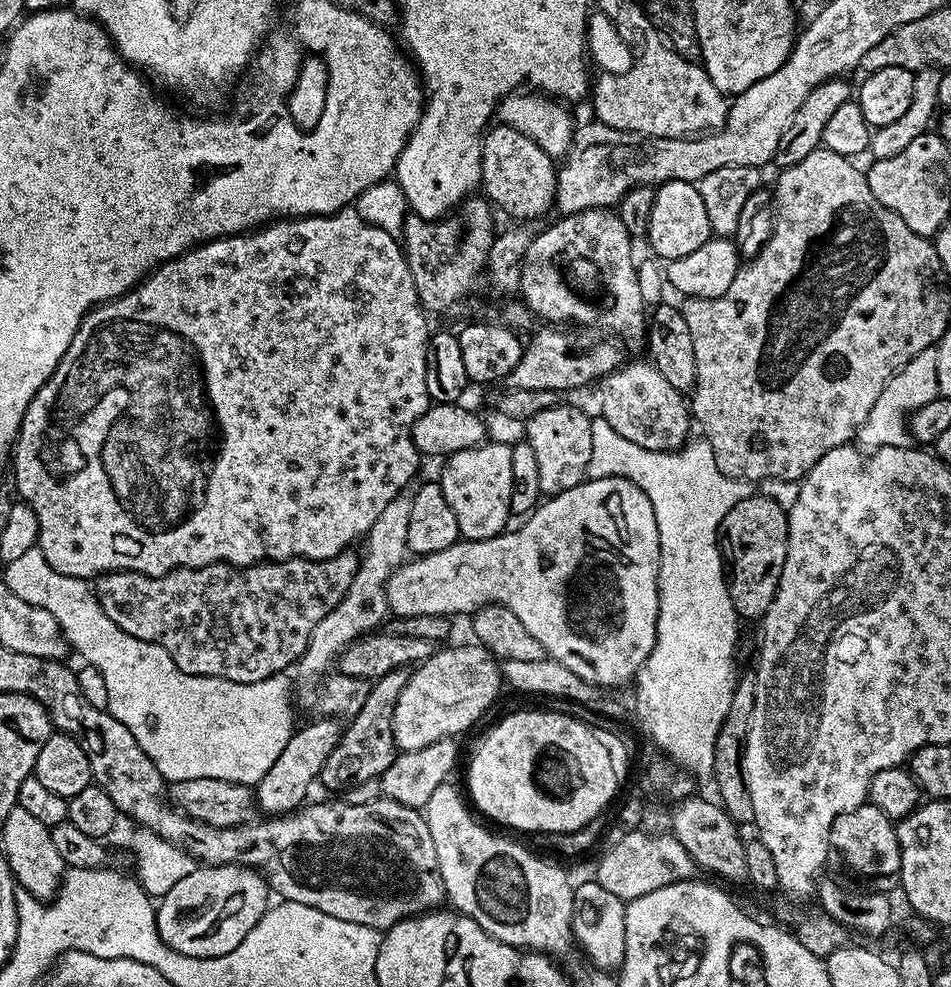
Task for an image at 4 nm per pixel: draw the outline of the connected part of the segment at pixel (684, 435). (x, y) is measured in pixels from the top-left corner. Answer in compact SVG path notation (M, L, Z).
M625 363L599 381L599 388L599 415L610 422L610 426L614 426L622 438L634 442L634 446L659 452L674 452L677 448L684 447L690 436L688 431L694 428L689 401L685 393L674 390L674 386L670 386L670 382L658 374L653 364Z

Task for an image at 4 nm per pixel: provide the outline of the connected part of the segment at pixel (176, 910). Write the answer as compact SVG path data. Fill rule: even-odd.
M213 864L211 866L198 866L186 878L182 878L173 886L166 890L164 896L159 897L156 909L156 925L158 934L166 946L178 950L178 954L187 956L197 956L199 960L206 958L218 958L230 954L234 946L258 926L258 922L264 917L265 912L270 907L270 889L265 877L261 876L255 868L250 868L246 864Z

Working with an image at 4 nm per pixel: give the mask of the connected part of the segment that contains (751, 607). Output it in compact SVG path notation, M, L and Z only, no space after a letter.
M753 494L742 498L726 518L720 523L720 535L718 537L720 557L724 559L724 575L728 578L730 590L730 602L734 602L734 610L737 617L745 621L759 621L768 613L770 602L774 602L778 582L782 578L782 566L786 562L786 546L788 545L788 514L777 506L773 499L759 494Z

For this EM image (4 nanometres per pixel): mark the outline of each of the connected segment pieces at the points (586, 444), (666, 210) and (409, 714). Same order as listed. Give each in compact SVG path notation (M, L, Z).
M561 402L553 408L534 414L526 421L526 439L534 446L538 461L538 486L545 497L557 496L578 486L588 475L590 462L590 430L593 417L580 408Z
M666 182L656 188L654 194L654 208L650 210L650 226L646 243L652 247L651 255L659 258L661 261L677 260L678 258L686 258L686 254L698 250L702 246L706 246L708 240L713 239L714 233L710 226L710 217L706 215L706 205L702 202L702 194L696 184L690 182Z
M481 644L476 645L468 645L468 646L458 646L457 648L453 648L451 646L444 646L441 650L433 651L432 657L429 660L423 660L420 665L409 675L408 681L406 682L406 686L402 690L402 694L398 696L398 706L395 707L394 712L394 726L392 729L394 730L394 738L396 739L396 747L400 752L417 752L418 750L422 750L426 746L430 746L434 742L438 742L439 740L447 740L449 738L459 737L459 732L464 732L467 730L471 724L476 724L480 719L484 716L484 711L487 710L488 707L491 706L492 703L496 700L496 695L500 692L500 684L502 688L502 668L498 663L495 656L492 655L491 652L487 652L485 648Z

